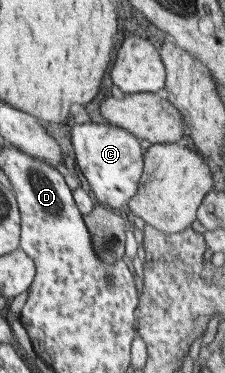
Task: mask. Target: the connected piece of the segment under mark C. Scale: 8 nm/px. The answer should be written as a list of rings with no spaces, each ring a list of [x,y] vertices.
[[[87,121],[71,127],[71,143],[75,159],[97,199],[111,209],[121,212],[138,190],[143,174],[143,149],[140,139],[128,129],[110,124]]]

